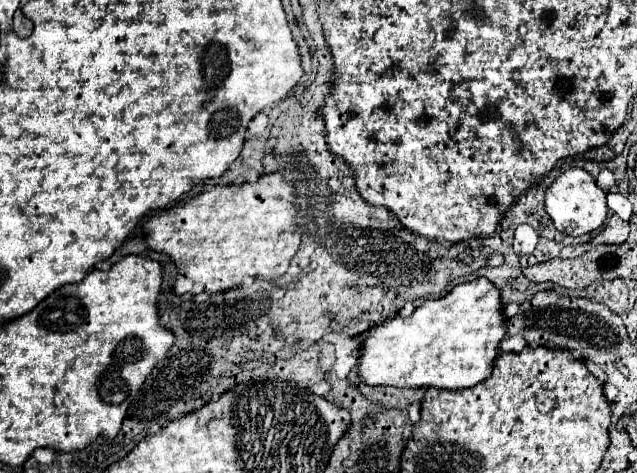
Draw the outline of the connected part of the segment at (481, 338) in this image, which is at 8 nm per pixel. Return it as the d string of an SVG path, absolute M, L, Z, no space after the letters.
M487 278L457 284L443 298L425 300L407 318L391 314L385 322L373 324L359 348L359 378L369 386L471 388L491 374L505 326L499 290Z

